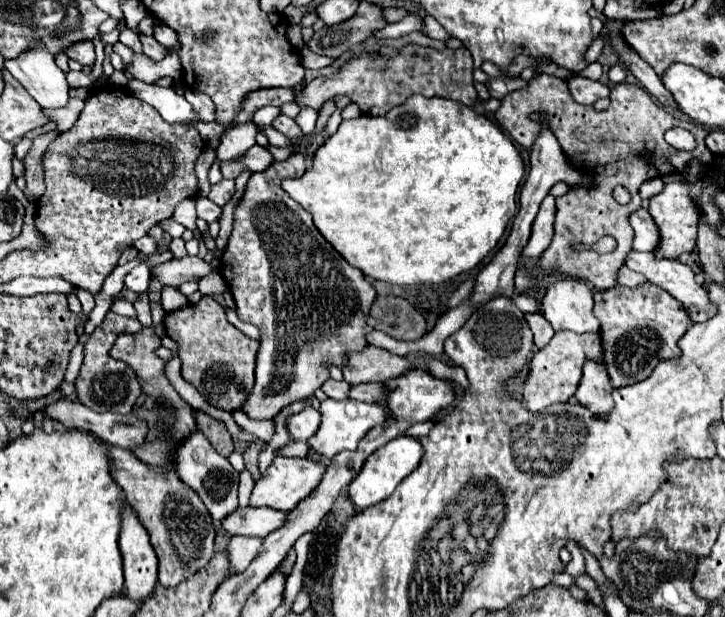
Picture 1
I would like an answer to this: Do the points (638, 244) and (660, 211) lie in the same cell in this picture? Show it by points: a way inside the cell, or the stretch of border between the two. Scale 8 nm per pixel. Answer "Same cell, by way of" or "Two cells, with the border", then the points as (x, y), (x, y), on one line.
Two cells, with the border (648, 209), (649, 215), (651, 215), (653, 221), (655, 221), (655, 225), (659, 228), (659, 244), (658, 247), (654, 250), (654, 252)

